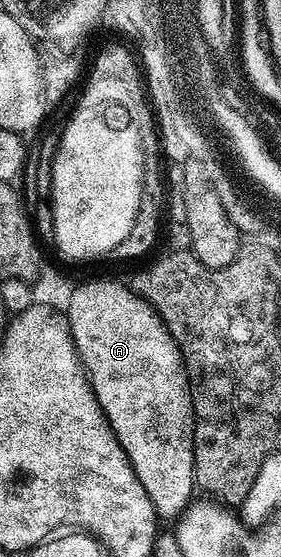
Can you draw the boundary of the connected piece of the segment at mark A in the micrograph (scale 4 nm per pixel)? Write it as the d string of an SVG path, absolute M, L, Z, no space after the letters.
M96 278L93 282L79 283L79 285L75 287L73 296L70 299L70 306L67 310L66 317L70 324L70 332L76 345L76 351L80 357L80 363L88 373L88 383L92 386L94 396L102 408L102 412L106 416L106 420L110 424L110 428L114 432L118 444L122 444L122 452L126 452L128 463L132 465L134 476L138 476L142 488L146 488L146 496L150 496L150 504L154 504L154 512L156 513L157 519L179 519L184 511L188 509L194 498L192 497L192 490L194 491L192 473L194 472L194 424L196 423L196 417L194 416L194 408L192 407L192 393L188 388L188 373L184 367L180 350L176 346L176 341L170 336L170 332L164 326L160 315L152 309L149 302L145 302L144 299L136 293L131 285L123 286L122 283L111 282L108 278Z

